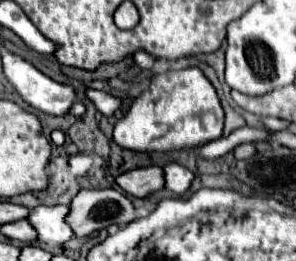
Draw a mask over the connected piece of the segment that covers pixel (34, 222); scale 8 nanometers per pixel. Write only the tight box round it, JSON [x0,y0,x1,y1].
[26,205,74,245]

